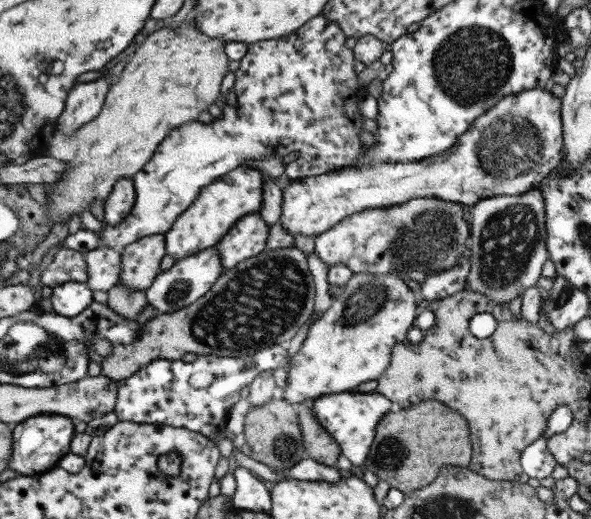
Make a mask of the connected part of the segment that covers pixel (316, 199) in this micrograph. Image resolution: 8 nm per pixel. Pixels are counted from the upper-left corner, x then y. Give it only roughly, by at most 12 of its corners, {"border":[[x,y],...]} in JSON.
{"border":[[507,94],[444,154],[290,180],[318,236],[416,198],[520,196],[562,159],[561,99]]}

